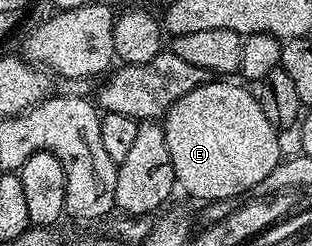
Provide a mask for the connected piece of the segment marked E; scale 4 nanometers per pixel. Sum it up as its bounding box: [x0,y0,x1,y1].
[163,80,282,202]

